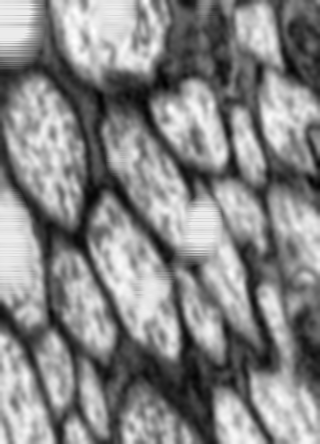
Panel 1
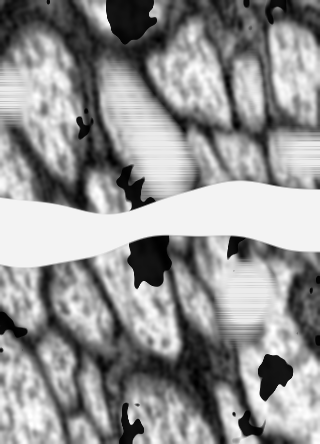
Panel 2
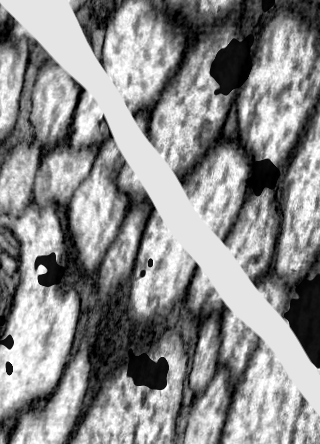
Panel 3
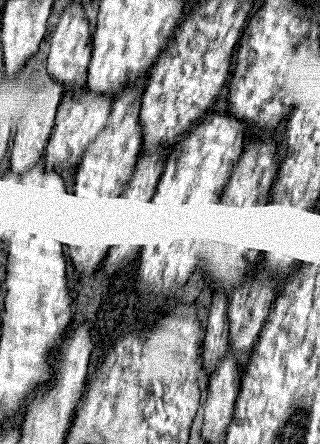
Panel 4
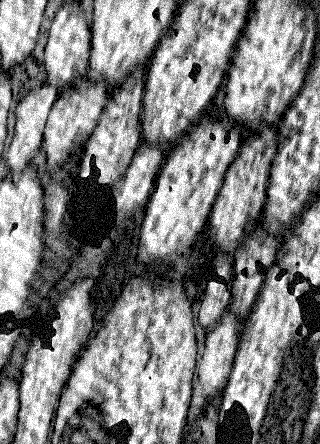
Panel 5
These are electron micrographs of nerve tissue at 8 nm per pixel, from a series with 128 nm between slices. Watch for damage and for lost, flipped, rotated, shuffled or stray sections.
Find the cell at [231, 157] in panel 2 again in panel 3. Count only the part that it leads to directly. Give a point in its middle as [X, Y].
[64, 168]

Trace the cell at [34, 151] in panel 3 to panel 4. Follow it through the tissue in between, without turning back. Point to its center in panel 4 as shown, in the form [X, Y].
[35, 126]

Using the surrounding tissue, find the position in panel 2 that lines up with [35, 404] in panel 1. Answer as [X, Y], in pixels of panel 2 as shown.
[35, 416]

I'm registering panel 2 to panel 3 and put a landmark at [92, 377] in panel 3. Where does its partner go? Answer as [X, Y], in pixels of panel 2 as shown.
[217, 383]

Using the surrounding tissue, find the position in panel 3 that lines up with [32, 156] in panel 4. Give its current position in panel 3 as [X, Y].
[16, 186]

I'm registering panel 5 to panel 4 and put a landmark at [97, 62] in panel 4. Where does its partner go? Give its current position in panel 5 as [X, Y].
[94, 78]

